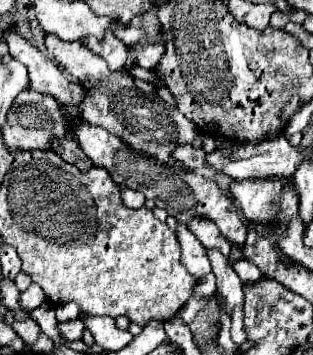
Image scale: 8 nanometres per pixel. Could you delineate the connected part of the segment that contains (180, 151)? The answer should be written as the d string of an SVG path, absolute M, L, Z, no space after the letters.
M178 145L172 153L170 153L170 157L174 159L174 161L178 161L184 169L190 169L190 171L194 171L194 169L200 169L200 167L204 167L206 165L206 151L198 151L198 149L194 149L192 145Z

